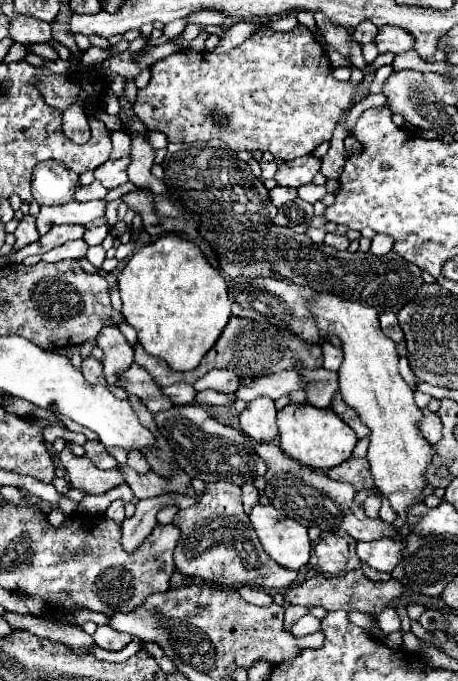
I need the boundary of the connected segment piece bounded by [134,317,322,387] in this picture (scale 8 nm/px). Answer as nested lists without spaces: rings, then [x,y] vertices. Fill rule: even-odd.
[[[230,317],[230,321],[228,321],[224,333],[220,335],[220,339],[216,341],[216,345],[204,355],[200,365],[192,371],[180,373],[180,371],[170,369],[168,363],[160,361],[158,357],[148,355],[140,343],[134,345],[134,361],[140,363],[144,369],[152,371],[156,385],[168,387],[174,383],[194,385],[200,377],[204,377],[212,369],[232,369],[232,371],[236,371],[238,377],[260,377],[260,375],[268,375],[268,373],[276,373],[276,371],[284,371],[284,369],[294,369],[294,365],[298,361],[302,361],[302,365],[308,369],[316,369],[316,367],[322,367],[322,349],[312,343],[304,343],[300,337],[294,337],[286,329],[276,329],[274,325],[268,325],[268,323]]]

